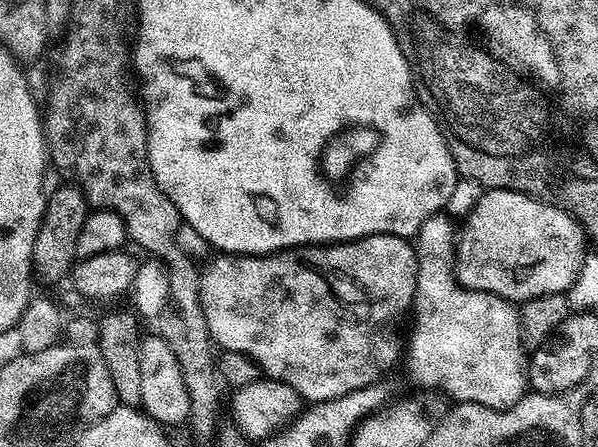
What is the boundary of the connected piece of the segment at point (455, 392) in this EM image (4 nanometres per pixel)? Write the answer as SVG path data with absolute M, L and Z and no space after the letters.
M440 213L429 217L425 225L421 225L417 236L417 246L415 256L417 257L417 289L415 290L415 302L413 304L413 319L415 324L411 327L411 340L405 343L405 363L407 359L407 371L411 374L411 379L419 387L424 387L427 391L444 391L451 398L451 401L460 403L476 403L492 407L498 411L504 411L507 407L517 402L528 394L529 384L527 382L527 369L529 366L529 355L523 345L523 327L519 323L519 307L510 303L507 299L502 299L500 295L485 293L484 291L474 291L468 287L462 287L458 279L455 278L455 244L457 242L457 227L454 227L452 216L447 213Z

